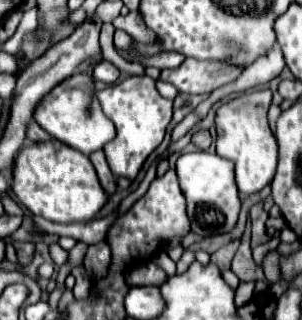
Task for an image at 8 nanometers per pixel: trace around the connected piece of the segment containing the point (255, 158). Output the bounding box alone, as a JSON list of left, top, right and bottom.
[215,91,277,195]

